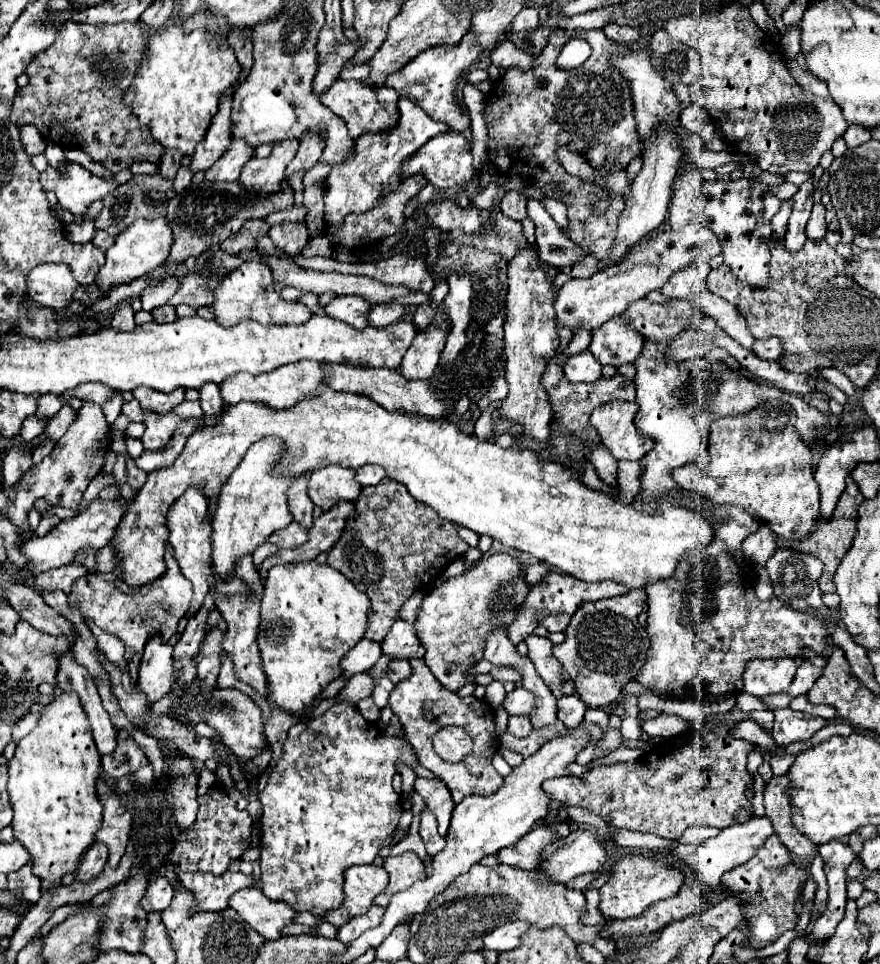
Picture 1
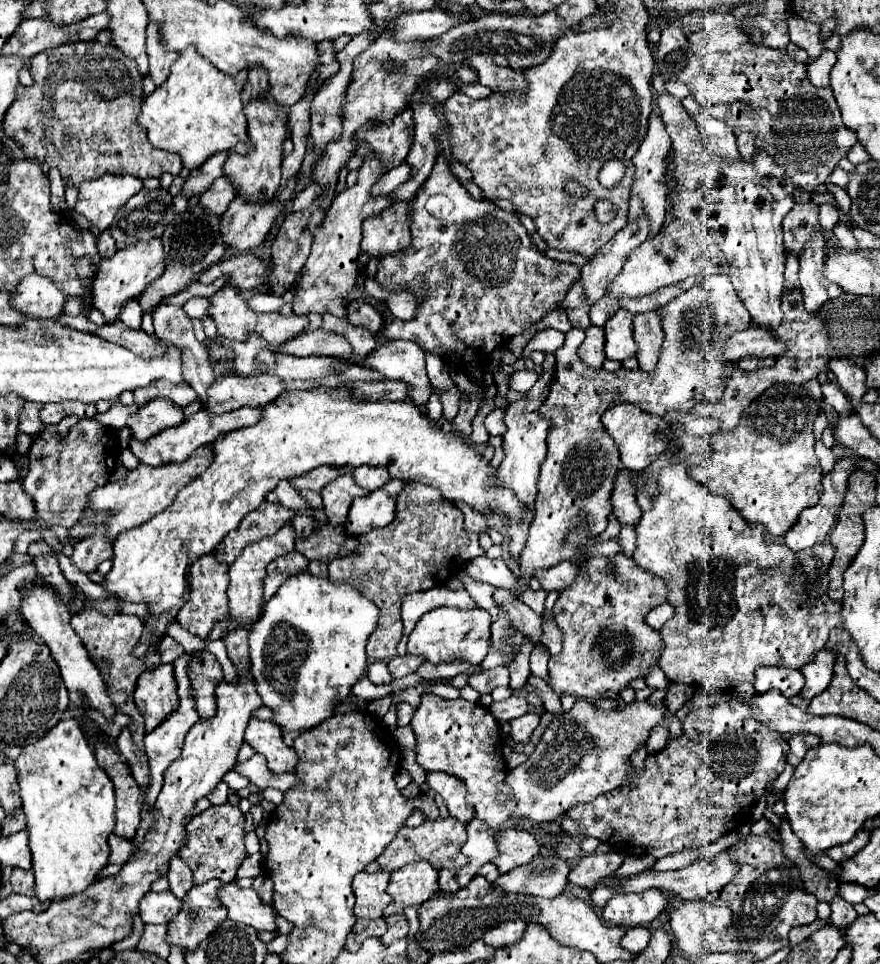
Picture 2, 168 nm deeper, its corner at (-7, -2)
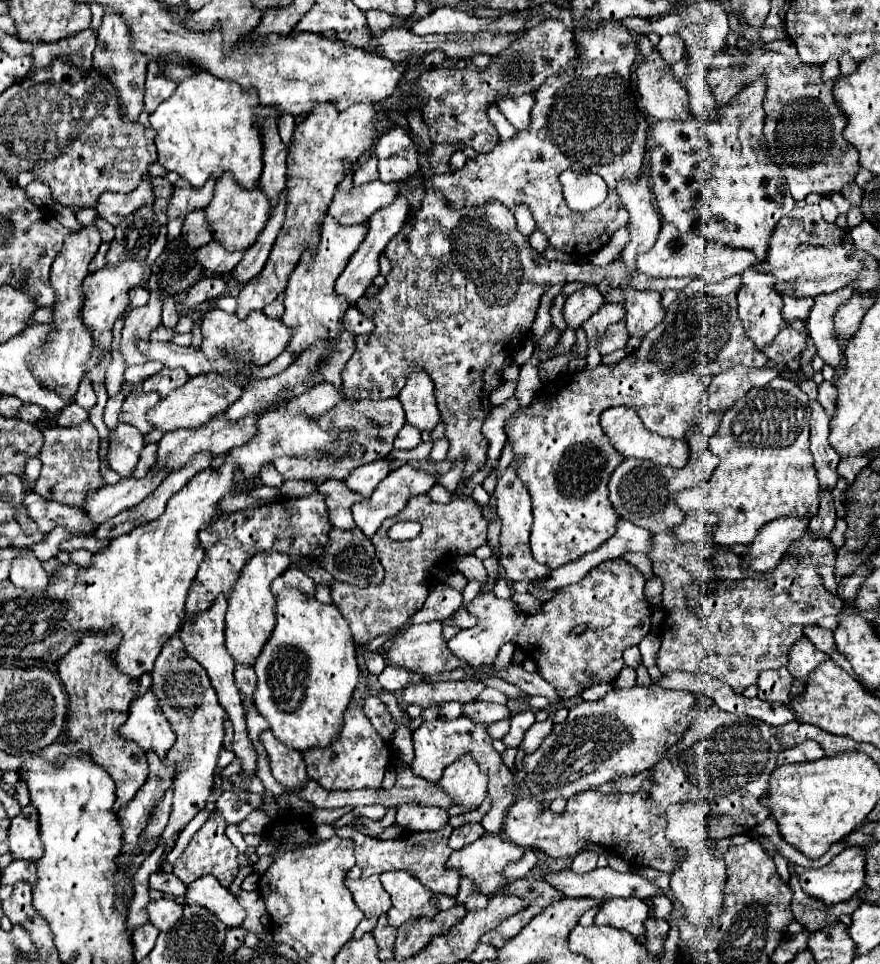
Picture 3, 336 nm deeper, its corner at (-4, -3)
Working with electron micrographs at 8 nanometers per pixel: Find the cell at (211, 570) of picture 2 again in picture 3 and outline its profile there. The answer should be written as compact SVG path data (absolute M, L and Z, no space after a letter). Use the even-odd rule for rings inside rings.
M218 598L208 610L192 616L192 618L186 618L184 620L184 626L182 626L182 632L180 632L180 640L184 642L184 648L188 650L188 654L192 658L196 658L208 672L210 680L212 680L212 686L218 694L218 700L222 704L222 708L226 710L232 726L234 726L234 738L232 738L232 752L236 754L236 758L242 762L242 774L246 774L248 778L256 776L256 762L258 762L258 752L254 750L250 738L248 738L248 730L246 730L246 712L242 708L242 698L240 698L240 692L234 684L234 660L232 656L228 654L226 646L224 646L224 614L226 614L226 598Z

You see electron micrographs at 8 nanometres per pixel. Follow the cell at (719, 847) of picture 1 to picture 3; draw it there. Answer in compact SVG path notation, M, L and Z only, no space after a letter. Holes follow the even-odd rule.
M596 868L588 874L576 874L572 870L552 872L544 876L550 886L556 886L568 898L642 898L650 900L652 896L662 894L652 882L638 874L620 874L606 868Z

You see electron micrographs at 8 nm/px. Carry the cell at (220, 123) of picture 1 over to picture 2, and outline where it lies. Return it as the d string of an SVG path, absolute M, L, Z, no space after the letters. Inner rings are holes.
M215 153L213 157L209 157L199 169L191 171L191 175L187 177L187 181L183 185L183 193L187 197L193 197L193 195L201 195L203 191L207 191L209 185L219 175L223 175L225 161L227 161L227 153Z

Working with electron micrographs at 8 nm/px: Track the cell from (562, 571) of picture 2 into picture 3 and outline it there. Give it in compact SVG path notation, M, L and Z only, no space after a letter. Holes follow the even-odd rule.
M510 464L510 468L506 470L506 474L498 480L496 486L496 506L498 506L498 514L502 518L502 534L500 534L500 564L504 568L504 574L508 580L536 580L536 578L548 578L550 568L538 564L532 558L530 552L530 526L532 526L532 510L530 510L530 494L526 490L526 486L518 480L516 476L516 464Z

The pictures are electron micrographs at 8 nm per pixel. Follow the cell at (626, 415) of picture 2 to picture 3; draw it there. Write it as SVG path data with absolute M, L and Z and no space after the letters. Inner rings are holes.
M626 406L618 408L608 408L600 416L602 430L608 434L612 446L624 456L624 458L642 458L642 460L652 460L656 464L670 464L674 468L682 468L688 462L688 444L684 440L674 440L674 438L664 438L652 430L648 430L640 416Z

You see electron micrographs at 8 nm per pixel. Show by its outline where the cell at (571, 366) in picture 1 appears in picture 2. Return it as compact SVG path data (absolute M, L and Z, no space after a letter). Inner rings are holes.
M589 325L585 329L585 341L579 347L579 359L589 367L589 369L601 369L603 361L605 361L605 351L603 351L603 343L605 343L605 333L599 327Z

